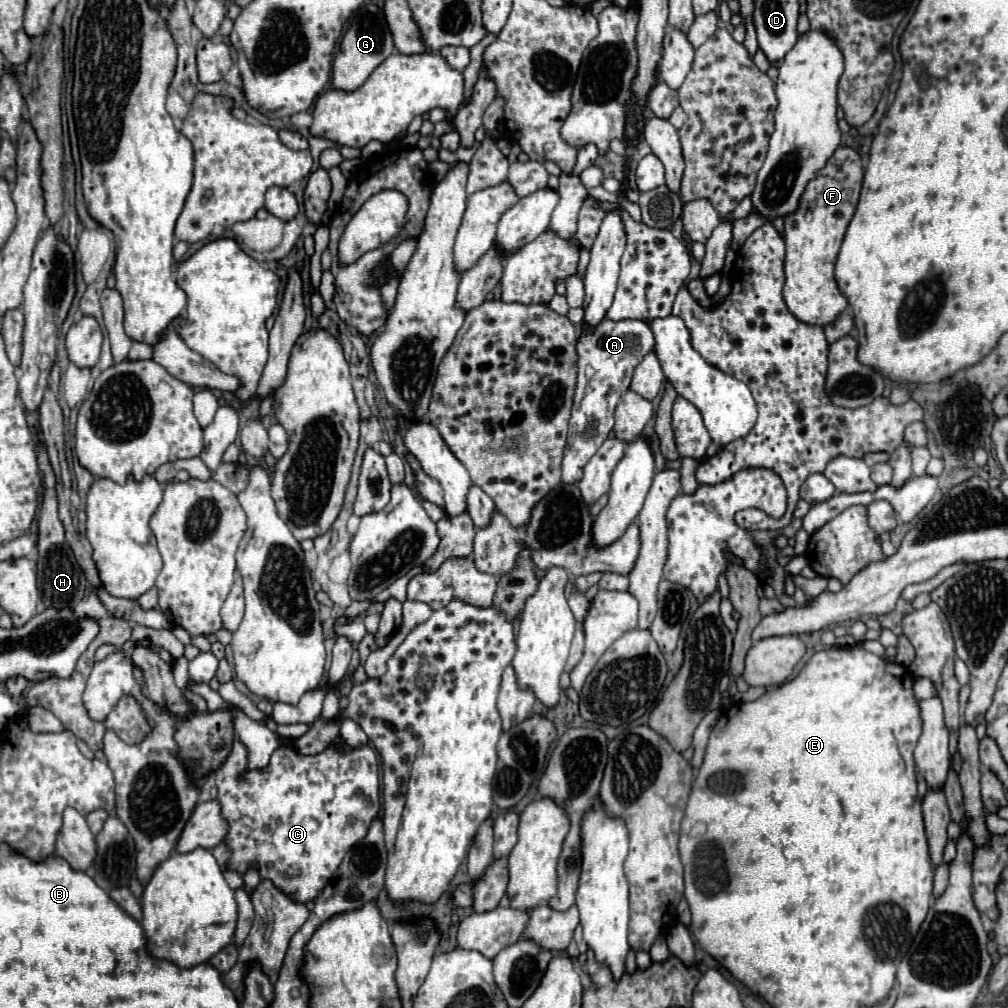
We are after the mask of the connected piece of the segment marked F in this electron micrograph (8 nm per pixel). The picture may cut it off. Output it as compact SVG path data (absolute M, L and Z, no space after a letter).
M839 147L817 177L807 185L795 213L785 217L785 289L783 297L789 311L803 323L827 325L845 307L847 299L835 283L835 259L845 237L845 229L855 213L863 183L863 163L855 149Z

